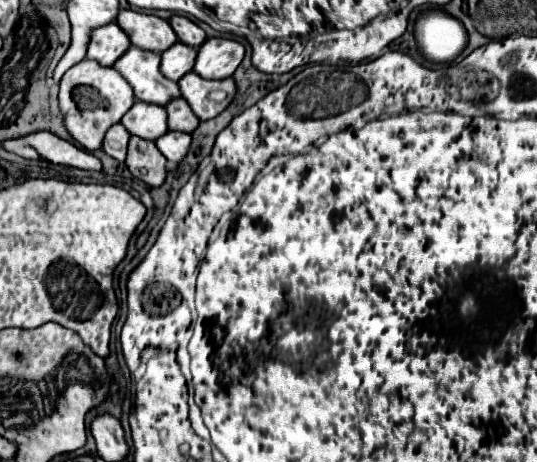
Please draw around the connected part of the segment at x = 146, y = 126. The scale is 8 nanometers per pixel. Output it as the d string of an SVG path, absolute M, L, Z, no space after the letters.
M136 102L130 108L130 112L122 118L122 124L130 134L154 142L154 138L160 138L162 134L168 132L166 108L146 102Z

